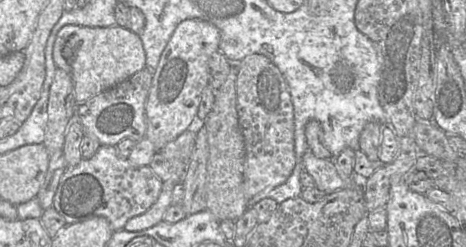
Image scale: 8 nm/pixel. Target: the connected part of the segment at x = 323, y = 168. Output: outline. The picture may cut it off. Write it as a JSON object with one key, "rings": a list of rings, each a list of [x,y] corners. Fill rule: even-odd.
{"rings":[[[308,148],[301,159],[303,169],[313,177],[316,187],[325,194],[351,187],[363,188],[363,177],[352,175],[342,178],[334,165],[333,159],[320,159]]]}

